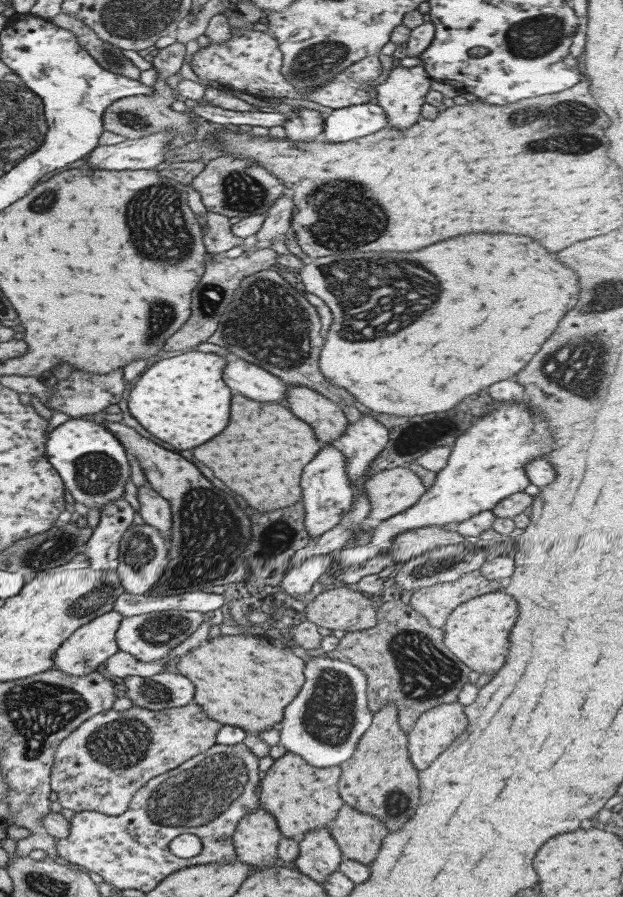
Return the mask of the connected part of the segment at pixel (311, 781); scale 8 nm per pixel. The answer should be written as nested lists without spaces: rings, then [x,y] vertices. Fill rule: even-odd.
[[[287,751],[261,774],[257,786],[260,808],[273,816],[277,829],[285,838],[298,840],[309,830],[325,829],[344,806],[337,793],[339,774],[339,767],[310,767],[300,756]]]

